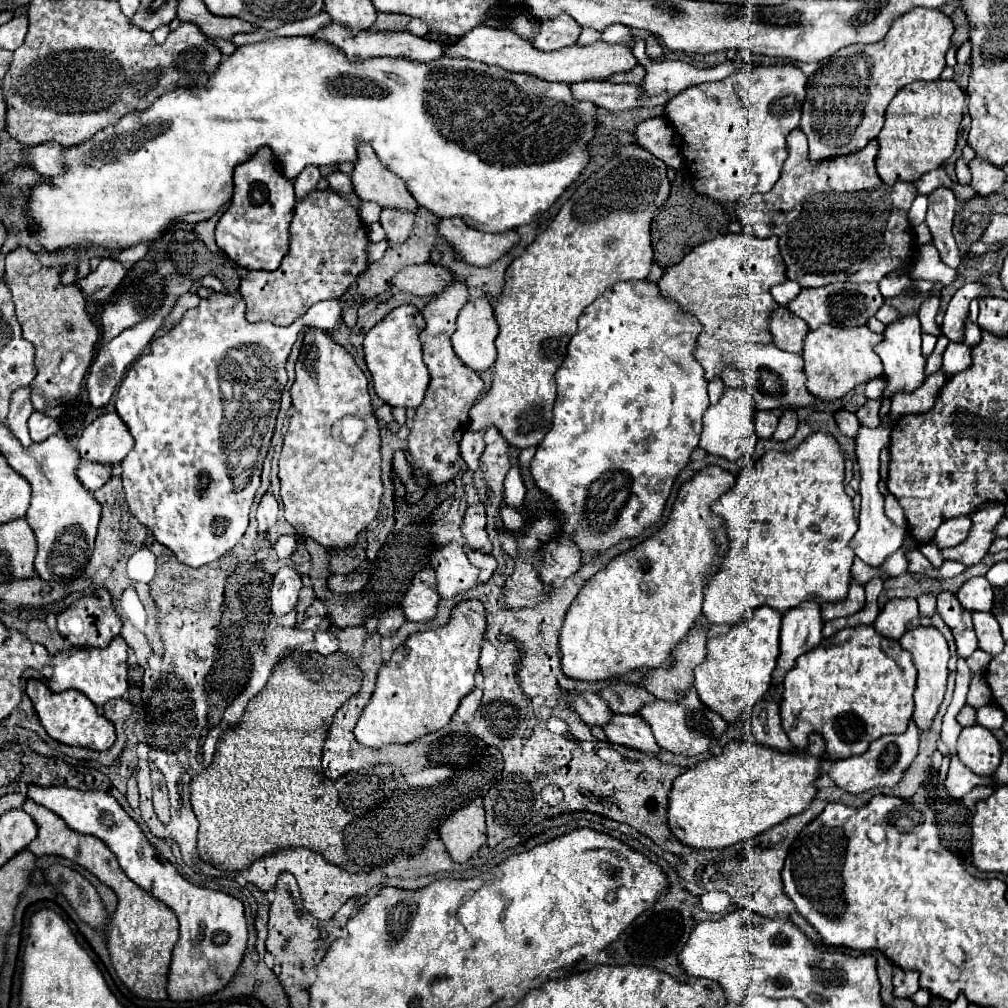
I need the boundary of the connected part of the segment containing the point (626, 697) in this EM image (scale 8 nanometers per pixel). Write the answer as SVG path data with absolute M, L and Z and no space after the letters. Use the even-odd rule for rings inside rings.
M624 682L604 688L600 692L600 696L608 702L608 706L612 708L614 714L628 714L628 716L636 716L646 702L656 700L654 694L650 694L646 688L630 686Z

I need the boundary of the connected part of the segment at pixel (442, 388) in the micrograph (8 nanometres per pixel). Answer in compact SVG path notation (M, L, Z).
M454 276L452 286L448 286L442 294L434 298L434 302L426 304L422 310L426 328L420 336L422 348L424 348L424 362L430 370L430 386L426 390L424 402L416 410L414 428L408 436L408 454L414 460L414 480L430 488L432 484L446 484L456 478L460 466L458 466L458 444L462 440L462 434L468 430L468 410L474 406L476 398L480 396L484 382L476 372L472 372L468 366L464 366L452 348L452 334L456 330L456 318L462 306L468 302L466 284L462 284L460 278Z

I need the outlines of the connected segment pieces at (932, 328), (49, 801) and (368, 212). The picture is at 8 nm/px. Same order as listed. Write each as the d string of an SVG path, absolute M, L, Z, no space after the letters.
M934 284L934 292L928 300L924 300L922 308L920 308L920 322L922 322L922 330L926 330L928 334L938 334L936 330L940 330L940 326L936 324L936 312L938 312L938 304L940 304L940 290L942 284Z
M50 786L46 788L46 806L52 812L58 812L58 816L74 832L100 838L112 850L124 874L144 892L174 910L174 914L178 916L178 944L186 946L176 946L172 952L172 964L168 974L170 1000L184 1002L216 994L234 978L248 944L248 924L244 916L244 906L238 898L186 882L172 864L160 858L158 850L150 846L140 826L122 810L122 806L110 794Z
M364 202L364 204L356 204L360 210L360 216L362 216L362 222L364 224L372 224L374 222L378 222L380 218L380 206L376 206L376 204L372 204L372 202Z

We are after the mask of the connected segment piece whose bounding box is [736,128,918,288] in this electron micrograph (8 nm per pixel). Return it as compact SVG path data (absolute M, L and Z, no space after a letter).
M792 130L786 140L788 158L774 188L768 194L742 198L736 206L738 218L742 220L746 232L758 238L776 234L780 238L780 254L786 262L786 276L790 280L796 280L802 288L828 286L838 280L880 282L884 276L904 270L914 248L908 210L918 192L914 192L914 186L910 182L896 182L894 188L884 186L876 172L878 142L870 140L868 146L856 154L824 160L814 166L808 160L808 140L802 130Z

